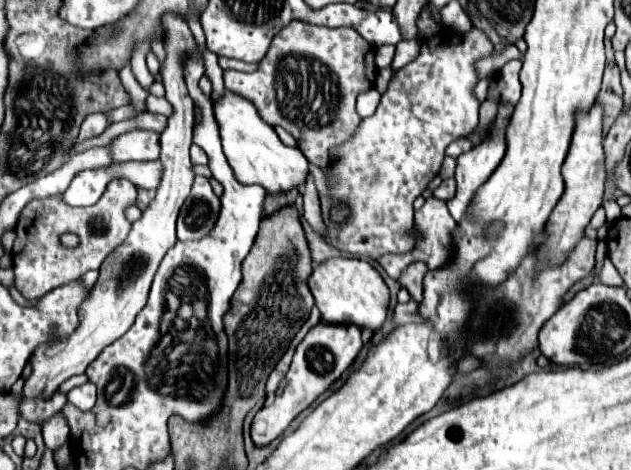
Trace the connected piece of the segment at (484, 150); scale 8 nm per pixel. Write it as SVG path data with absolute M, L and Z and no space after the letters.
M500 106L498 108L498 116L496 116L496 128L492 132L492 138L488 142L480 142L478 146L474 146L470 152L464 152L458 156L458 166L456 166L456 196L452 200L448 200L448 210L452 214L452 218L456 222L462 222L468 218L468 206L476 194L476 190L492 176L492 172L498 168L498 164L502 162L504 158L504 152L506 152L506 142L504 142L504 130L510 122L510 116L512 116L512 106Z

